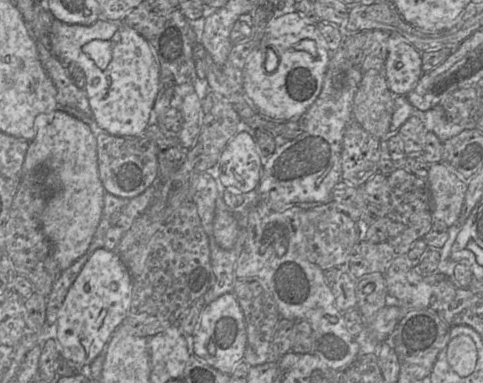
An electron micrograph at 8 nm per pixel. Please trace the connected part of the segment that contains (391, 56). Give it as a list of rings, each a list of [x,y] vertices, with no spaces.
[[[397,32],[388,33],[388,51],[382,72],[391,92],[406,95],[423,74],[421,52]]]

